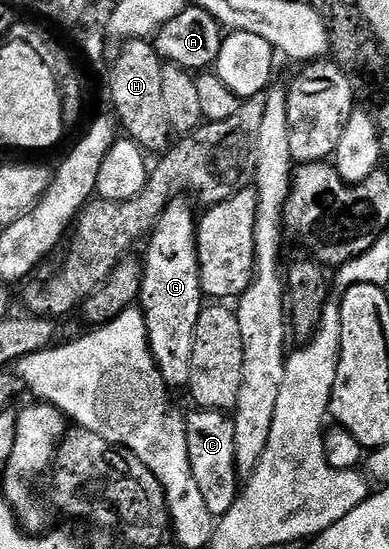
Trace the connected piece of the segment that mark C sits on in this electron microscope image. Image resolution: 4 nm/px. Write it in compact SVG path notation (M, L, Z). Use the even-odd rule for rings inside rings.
M201 408L193 411L195 414L187 413L186 435L188 436L188 460L192 464L192 476L196 484L200 487L200 493L204 496L204 501L208 503L208 512L212 512L215 519L221 520L232 508L240 493L240 475L236 462L236 443L233 417L229 413L220 410L204 410Z

